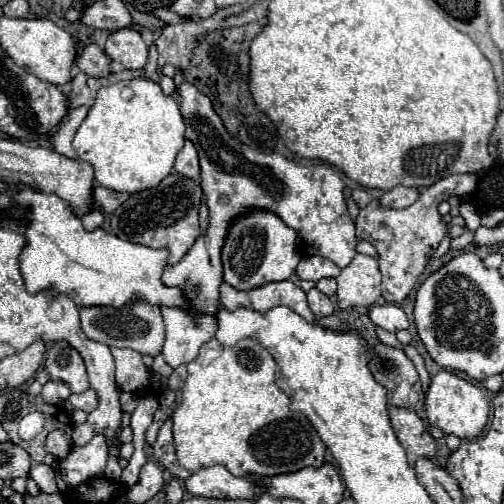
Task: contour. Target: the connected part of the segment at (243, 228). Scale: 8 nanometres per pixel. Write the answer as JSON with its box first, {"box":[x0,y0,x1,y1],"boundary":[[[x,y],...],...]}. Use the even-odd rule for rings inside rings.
{"box":[222,210,300,292],"boundary":[[[258,210],[242,216],[230,226],[226,244],[222,248],[222,262],[224,282],[236,290],[248,292],[250,288],[260,288],[268,282],[288,280],[300,264],[300,254],[296,250],[296,232],[272,212]]]}

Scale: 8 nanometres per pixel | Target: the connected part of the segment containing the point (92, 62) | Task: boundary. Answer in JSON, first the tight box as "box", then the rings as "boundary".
{"box":[76,44,112,78],"boundary":[[[96,44],[80,48],[76,64],[84,74],[92,78],[106,78],[112,74],[112,66],[110,66],[112,60]]]}

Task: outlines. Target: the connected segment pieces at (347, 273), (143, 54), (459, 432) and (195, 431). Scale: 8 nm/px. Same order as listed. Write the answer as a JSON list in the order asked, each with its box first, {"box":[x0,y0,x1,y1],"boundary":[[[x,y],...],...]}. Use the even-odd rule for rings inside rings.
[{"box":[338,254,380,310],"boundary":[[[356,254],[354,260],[340,272],[338,282],[338,306],[350,310],[354,306],[372,306],[380,298],[380,270],[372,256]]]},{"box":[106,28,148,68],"boundary":[[[122,28],[110,32],[106,40],[106,54],[114,60],[124,64],[126,68],[144,68],[148,60],[148,46],[144,44],[142,36],[134,28]]]},{"box":[426,370,490,440],"boundary":[[[440,370],[436,376],[432,376],[430,388],[426,392],[426,420],[430,426],[436,426],[444,430],[444,434],[454,434],[462,440],[476,438],[484,430],[488,416],[490,416],[490,406],[484,390],[480,390],[478,386],[462,380],[460,376],[448,370]]]},{"box":[172,338,326,476],"boundary":[[[216,338],[200,348],[196,360],[188,364],[188,378],[182,386],[182,400],[172,414],[174,444],[180,466],[196,472],[214,464],[222,464],[234,476],[278,476],[298,472],[302,468],[320,468],[324,464],[326,446],[302,412],[292,412],[290,398],[276,384],[276,360],[254,338],[244,338],[230,348],[222,348]]]}]

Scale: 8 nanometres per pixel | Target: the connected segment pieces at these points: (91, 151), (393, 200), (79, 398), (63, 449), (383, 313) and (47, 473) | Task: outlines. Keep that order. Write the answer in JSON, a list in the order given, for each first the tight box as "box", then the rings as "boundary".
[{"box":[72,78,184,194],"boundary":[[[146,78],[116,82],[100,88],[94,106],[88,110],[86,120],[80,124],[72,142],[78,158],[94,166],[94,178],[100,186],[130,194],[158,186],[172,172],[174,158],[182,150],[182,144],[184,120],[180,114],[180,104],[172,96],[164,96],[160,86]]]},{"box":[380,186,420,208],"boundary":[[[396,186],[380,198],[380,204],[386,208],[408,208],[418,200],[420,192],[418,188],[406,188],[406,186]]]},{"box":[68,390,98,414],"boundary":[[[86,390],[82,394],[72,394],[68,398],[68,402],[72,404],[74,410],[82,410],[86,414],[90,414],[98,406],[98,400],[96,400],[96,392],[94,390]]]},{"box":[46,430,70,458],"boundary":[[[60,430],[50,432],[48,438],[46,438],[46,450],[52,452],[56,458],[64,458],[64,456],[70,452],[70,446],[68,446],[68,442],[66,442],[64,432],[60,432]]]},{"box":[368,304,408,334],"boundary":[[[376,304],[376,306],[372,306],[368,316],[376,326],[380,326],[388,332],[394,332],[394,334],[408,328],[408,318],[406,318],[404,310],[394,304]]]},{"box":[32,464,52,490],"boundary":[[[40,464],[38,470],[32,472],[32,478],[38,482],[38,486],[40,486],[42,490],[48,490],[48,482],[52,482],[52,468]]]}]

